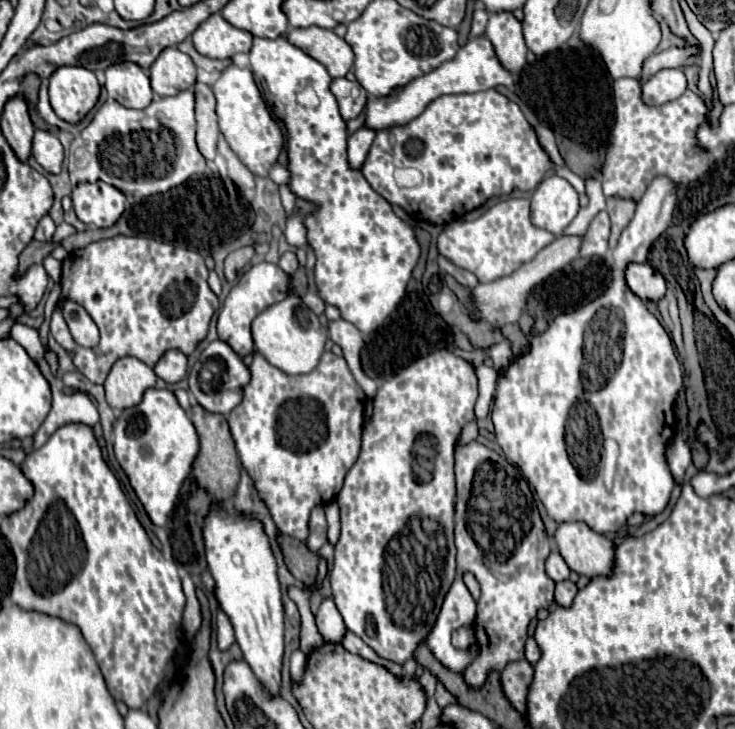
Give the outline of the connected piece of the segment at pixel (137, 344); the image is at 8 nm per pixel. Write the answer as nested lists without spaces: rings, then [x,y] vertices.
[[[116,236],[113,240],[93,242],[87,248],[73,250],[63,260],[61,296],[87,310],[87,314],[101,330],[101,342],[95,350],[77,346],[63,320],[63,314],[57,310],[50,319],[50,333],[67,352],[73,352],[73,364],[77,366],[77,370],[95,384],[103,384],[111,366],[125,356],[135,356],[147,366],[155,366],[161,354],[171,348],[181,350],[189,356],[197,348],[197,344],[207,336],[209,322],[215,310],[219,308],[219,300],[207,284],[207,274],[209,272],[201,254],[191,252],[187,248],[177,248],[173,244],[157,242],[153,238]]]

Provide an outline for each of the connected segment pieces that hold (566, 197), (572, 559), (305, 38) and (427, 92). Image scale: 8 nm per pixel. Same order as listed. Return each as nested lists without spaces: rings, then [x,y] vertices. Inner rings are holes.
[[[547,176],[531,196],[531,222],[537,228],[561,234],[579,212],[575,188],[561,176]]]
[[[583,522],[559,524],[553,534],[553,542],[557,544],[557,550],[567,566],[577,574],[595,578],[609,574],[609,570],[613,568],[615,544],[603,534],[589,530],[589,526],[585,526]]]
[[[309,26],[293,28],[285,36],[293,46],[301,48],[305,54],[321,62],[331,78],[343,78],[353,66],[351,46],[343,38],[339,38],[333,30]]]
[[[477,36],[469,40],[463,48],[459,48],[457,56],[449,62],[443,62],[441,66],[433,68],[431,72],[413,78],[409,84],[395,88],[391,94],[381,98],[369,98],[365,106],[365,128],[369,130],[389,130],[397,126],[409,124],[413,118],[417,118],[435,98],[445,94],[473,94],[481,90],[489,90],[495,86],[511,86],[513,76],[497,62],[497,56],[493,54],[493,46],[485,36]]]

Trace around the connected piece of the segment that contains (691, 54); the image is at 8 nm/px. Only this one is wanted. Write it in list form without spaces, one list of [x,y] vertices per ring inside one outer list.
[[[685,46],[685,48],[669,48],[659,54],[653,54],[643,62],[643,72],[639,76],[639,82],[641,84],[647,82],[657,70],[663,68],[683,68],[687,64],[697,64],[699,52],[701,52],[699,46]]]

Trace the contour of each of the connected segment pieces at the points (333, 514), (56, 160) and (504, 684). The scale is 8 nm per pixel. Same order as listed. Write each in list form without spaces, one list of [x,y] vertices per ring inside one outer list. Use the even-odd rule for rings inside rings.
[[[329,502],[325,506],[325,514],[327,514],[327,524],[329,524],[329,542],[335,544],[339,538],[339,506],[335,502]]]
[[[35,130],[33,138],[33,156],[41,164],[41,168],[49,174],[59,174],[63,164],[63,146],[59,138],[45,130]]]
[[[527,660],[509,662],[501,670],[501,688],[505,698],[511,702],[515,710],[525,712],[525,698],[529,690],[529,682],[533,680],[533,666]]]

